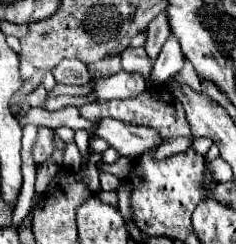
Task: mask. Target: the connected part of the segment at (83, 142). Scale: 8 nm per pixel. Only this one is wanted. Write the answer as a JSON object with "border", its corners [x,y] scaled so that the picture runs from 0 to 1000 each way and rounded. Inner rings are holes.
{"border":[[[360,533],[318,537],[314,578],[352,639],[352,664],[343,676],[347,693],[360,689],[377,656],[377,635],[364,619],[373,611],[377,570],[381,570],[381,545],[369,545],[369,537]]]}

